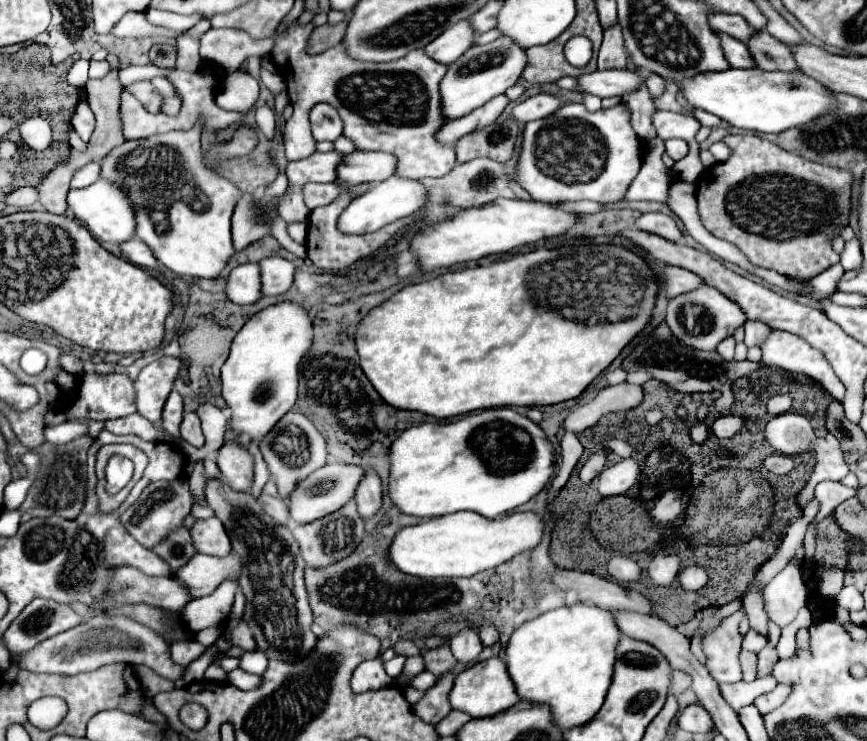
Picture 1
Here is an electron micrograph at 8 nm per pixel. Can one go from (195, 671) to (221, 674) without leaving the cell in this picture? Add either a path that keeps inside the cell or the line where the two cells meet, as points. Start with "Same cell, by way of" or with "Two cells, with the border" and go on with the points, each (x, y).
Two cells, with the border (204, 680), (204, 674), (207, 670), (207, 667), (209, 667), (210, 664), (214, 664)

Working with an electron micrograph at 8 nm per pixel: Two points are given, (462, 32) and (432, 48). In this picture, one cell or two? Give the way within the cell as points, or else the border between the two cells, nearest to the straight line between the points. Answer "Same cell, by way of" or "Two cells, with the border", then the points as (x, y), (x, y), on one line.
Same cell, by way of (447, 40)

